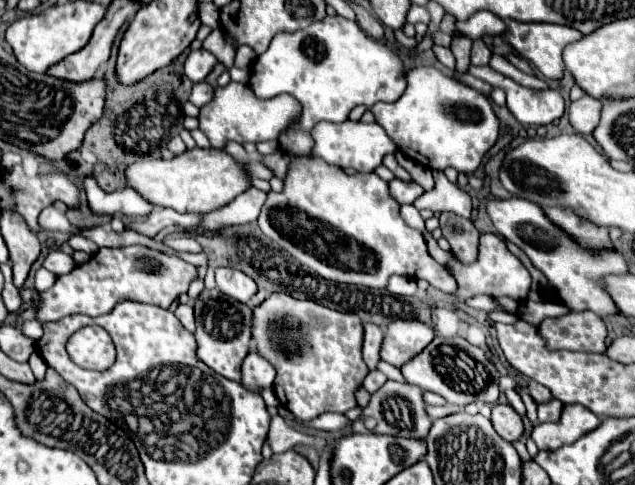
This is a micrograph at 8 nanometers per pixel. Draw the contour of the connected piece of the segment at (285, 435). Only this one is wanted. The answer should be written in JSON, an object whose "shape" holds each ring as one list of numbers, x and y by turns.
{"shape":[[280,416,272,418,268,442,270,442,270,448,274,454,282,454,286,450,292,450,296,444,308,444,308,440,310,440,308,434,294,430,292,426,288,426,284,422,284,418,280,418]]}

